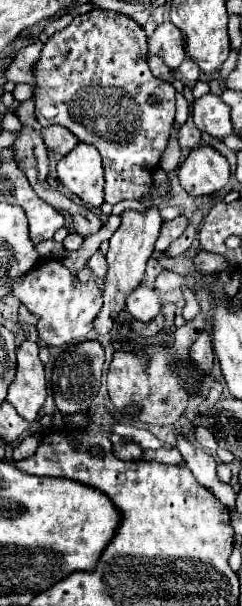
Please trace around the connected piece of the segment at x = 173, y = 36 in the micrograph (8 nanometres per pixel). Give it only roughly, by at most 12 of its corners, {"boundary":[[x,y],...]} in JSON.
{"boundary":[[163,21],[149,37],[149,53],[171,69],[187,57],[183,33]]}

